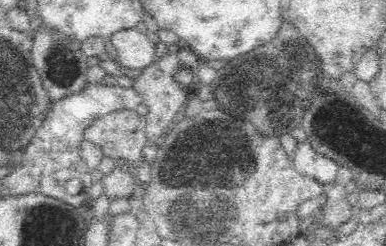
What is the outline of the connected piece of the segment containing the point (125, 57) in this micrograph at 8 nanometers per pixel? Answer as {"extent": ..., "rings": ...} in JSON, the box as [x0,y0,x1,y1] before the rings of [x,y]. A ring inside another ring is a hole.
{"extent":[111,29,161,71],"rings":[[[121,29],[111,33],[111,43],[117,49],[117,61],[133,71],[147,69],[157,61],[161,51],[149,43],[147,35],[137,29]]]}

